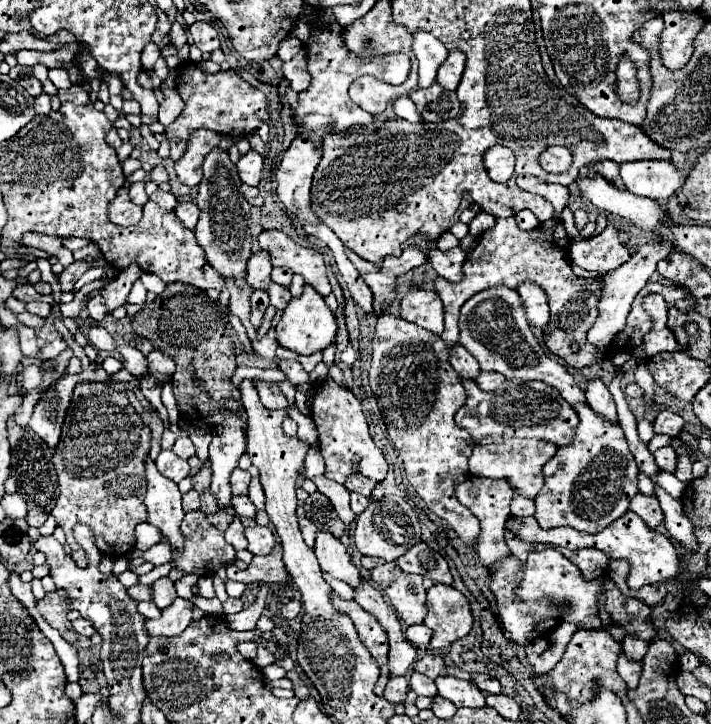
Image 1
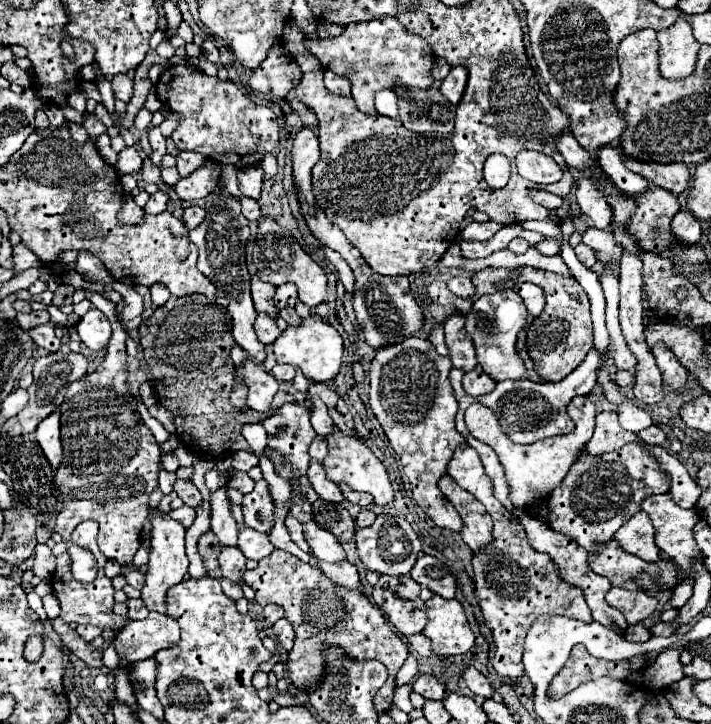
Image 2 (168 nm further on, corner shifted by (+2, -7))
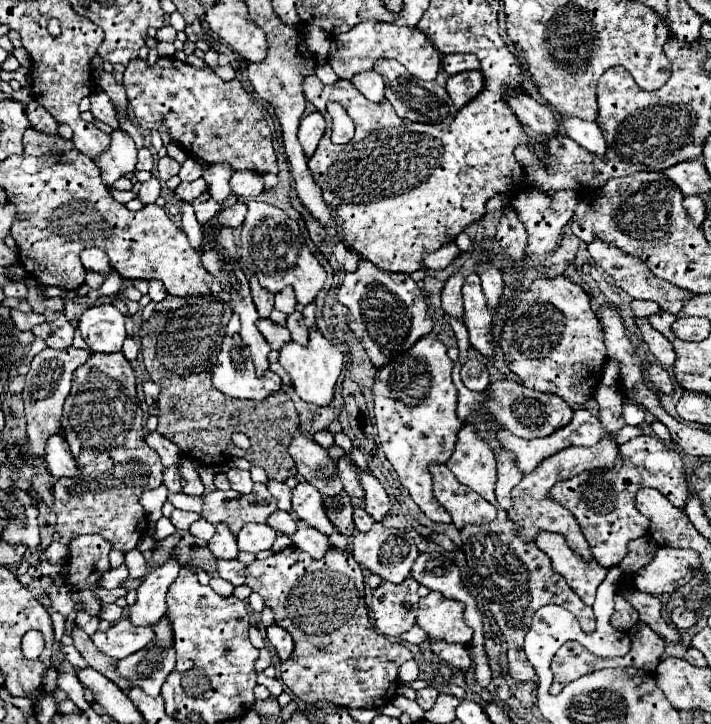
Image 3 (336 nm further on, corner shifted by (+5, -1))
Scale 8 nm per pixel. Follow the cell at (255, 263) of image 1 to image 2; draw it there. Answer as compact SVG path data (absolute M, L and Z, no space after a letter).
M256 274L252 276L252 300L258 312L266 312L270 318L278 318L278 310L274 306L274 286L262 282Z

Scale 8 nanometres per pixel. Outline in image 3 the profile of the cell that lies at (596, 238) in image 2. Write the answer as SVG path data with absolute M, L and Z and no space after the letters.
M593 240L593 242L587 246L587 250L589 250L591 258L595 260L595 264L601 266L601 268L615 280L615 284L617 284L623 292L627 292L631 298L653 300L653 302L659 304L661 310L667 310L667 312L671 312L671 314L679 314L681 308L683 308L683 302L691 296L691 292L687 292L687 290L683 290L683 288L677 288L677 286L673 286L673 284L669 284L669 282L665 282L665 280L655 278L655 276L647 270L647 266L643 264L643 260L633 258L631 254L625 254L623 250L615 248L613 244L607 244L607 242L601 242L601 240Z

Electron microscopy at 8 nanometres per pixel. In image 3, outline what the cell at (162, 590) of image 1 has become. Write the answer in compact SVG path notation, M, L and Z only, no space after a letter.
M133 548L125 554L125 566L129 568L129 576L133 578L139 578L145 574L145 558L141 554L141 550Z

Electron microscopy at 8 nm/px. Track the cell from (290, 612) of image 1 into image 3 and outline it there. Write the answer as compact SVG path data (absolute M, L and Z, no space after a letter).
M273 624L273 626L267 628L267 640L277 650L277 656L281 658L281 662L291 658L291 654L293 654L293 638L289 636L287 630L283 630L277 624Z

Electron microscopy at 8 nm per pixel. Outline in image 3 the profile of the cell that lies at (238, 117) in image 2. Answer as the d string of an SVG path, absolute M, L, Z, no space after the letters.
M169 56L157 58L153 66L141 58L131 60L123 74L123 84L141 128L161 132L159 128L165 126L173 142L209 166L229 164L233 170L277 174L271 130L261 108L255 106L239 80L221 80L211 68L197 70Z

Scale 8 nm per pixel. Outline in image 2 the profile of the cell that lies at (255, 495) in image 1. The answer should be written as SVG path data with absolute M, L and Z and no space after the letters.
M264 478L258 480L254 490L244 496L242 510L248 528L254 528L258 532L270 532L270 528L274 526L274 502Z

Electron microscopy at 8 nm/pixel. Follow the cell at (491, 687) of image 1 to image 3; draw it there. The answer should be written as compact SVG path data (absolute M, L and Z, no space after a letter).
M431 640L431 650L445 660L447 664L459 668L459 670L469 670L471 668L471 656L467 646L463 644L449 644L445 640Z

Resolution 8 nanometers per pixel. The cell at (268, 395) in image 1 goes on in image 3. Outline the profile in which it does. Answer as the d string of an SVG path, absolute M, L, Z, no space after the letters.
M227 334L223 338L221 352L217 356L217 364L213 368L213 386L221 390L227 396L241 398L241 400L265 400L269 394L277 392L281 388L281 378L273 372L267 372L265 378L257 378L253 358L247 350L247 346L241 342L239 334Z

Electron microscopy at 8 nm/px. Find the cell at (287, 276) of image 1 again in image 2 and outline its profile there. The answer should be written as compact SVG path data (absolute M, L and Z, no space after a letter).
M282 284L282 286L276 286L276 296L274 296L274 304L276 308L284 308L284 306L294 306L298 300L298 294L296 294L296 286L292 284Z

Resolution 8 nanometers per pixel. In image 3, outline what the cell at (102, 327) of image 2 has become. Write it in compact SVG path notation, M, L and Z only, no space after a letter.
M95 304L79 320L83 340L91 352L113 354L121 352L127 338L125 316L113 304Z

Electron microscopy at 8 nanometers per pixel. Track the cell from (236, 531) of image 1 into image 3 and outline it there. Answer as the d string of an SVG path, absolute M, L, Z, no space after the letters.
M217 560L217 574L233 586L245 584L245 564L239 560Z

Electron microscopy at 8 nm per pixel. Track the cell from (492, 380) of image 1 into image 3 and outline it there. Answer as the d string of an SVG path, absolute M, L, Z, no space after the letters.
M467 360L461 366L461 380L473 392L483 392L489 386L489 372L487 366L479 360Z

